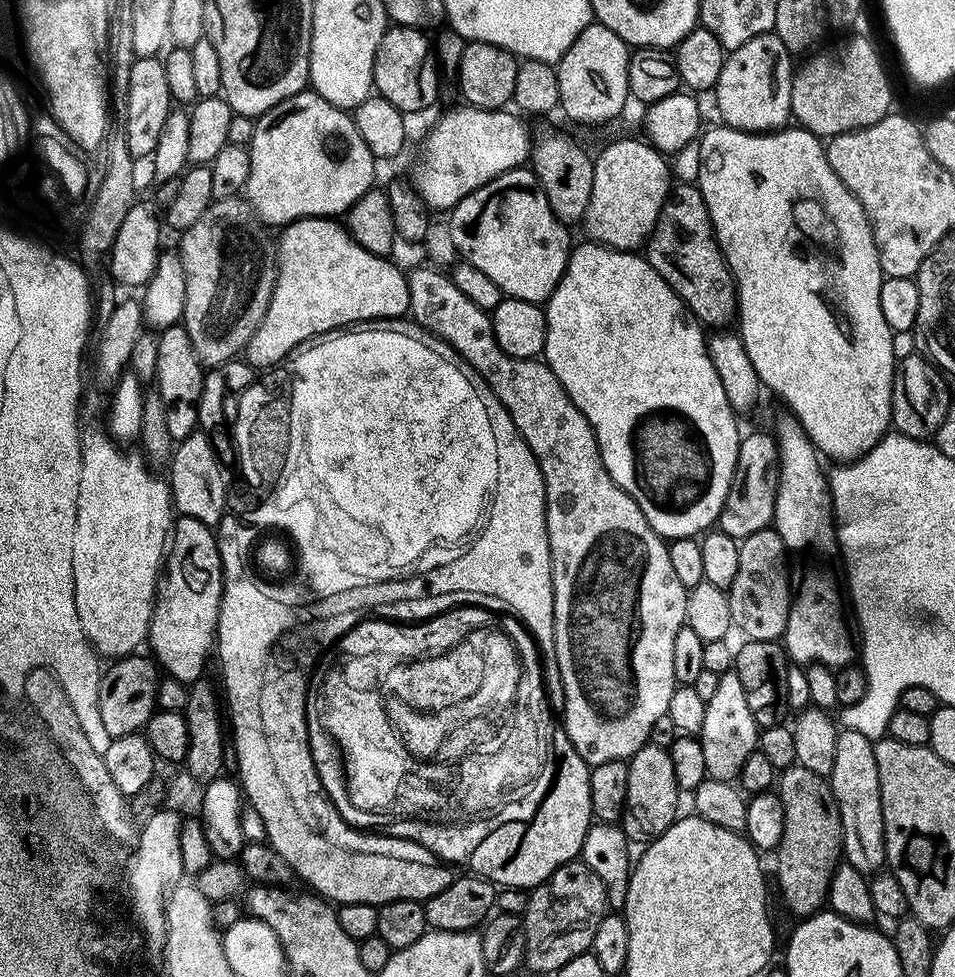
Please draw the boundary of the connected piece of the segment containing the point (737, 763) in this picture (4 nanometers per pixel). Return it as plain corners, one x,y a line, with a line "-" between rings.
729,670
715,677
712,693
707,693
705,717
698,739
702,755
706,757
706,770
713,780
735,781
742,770
742,762
758,748
758,727
750,712
747,692
736,671

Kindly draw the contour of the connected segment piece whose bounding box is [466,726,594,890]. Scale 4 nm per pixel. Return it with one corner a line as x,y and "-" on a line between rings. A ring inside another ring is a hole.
553,727
552,753
545,762
546,778
541,784
542,793
535,801
532,820
509,820
491,831
475,847
466,861
475,875
489,880
500,888
531,890
541,880
550,878
558,866
577,859
586,838
586,830
594,823
592,795
590,794
590,766
574,750
566,730

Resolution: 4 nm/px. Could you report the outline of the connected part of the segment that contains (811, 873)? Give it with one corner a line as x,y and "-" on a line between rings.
795,763
791,768
781,771
778,776
778,795
784,811
782,842
774,850
776,856
776,880
780,883
780,892
784,895
784,904
796,915
796,918
812,916
825,907
828,898
830,878
836,865
842,860
842,818
838,814
838,802
832,793
832,785
814,770
806,770

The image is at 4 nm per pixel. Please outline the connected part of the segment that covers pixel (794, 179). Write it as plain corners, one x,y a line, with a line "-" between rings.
719,126
720,128
712,128
703,133
699,137
698,145
700,144
700,161
696,164
696,177
694,177
695,183
700,189
702,198
706,202
706,210
710,210
710,222
714,226
716,231
716,241
720,244
720,249
724,254
724,260
728,264
729,270
732,271
732,281
736,283
736,315
735,319
740,320
740,328
738,327
738,335
740,340
744,344
746,354
750,358
750,362
754,366
754,370
758,374
761,385
765,389
768,388
785,404
787,411
791,415
798,418
798,422
802,422
802,426
806,430
806,434
812,439
812,445
815,446
816,451
820,453
821,457
827,458
828,456
832,462
851,462
857,460
864,453
869,452
873,446
875,446
881,438
883,438
889,431
892,423
892,383
894,382
894,374
896,373
897,361
894,358
894,349
892,347
892,334
893,330
890,326
886,326
886,318
882,315
881,305
881,291
882,282
885,280
884,271
880,265
880,255
878,254
878,246
876,245
876,239
872,233
872,227
868,221
868,215
866,210
858,202
858,198
854,198
854,194
850,194
850,190
842,182
842,178
838,178
838,174
834,174
834,170
830,166
828,161
828,153
825,145
822,143
821,137
816,136
812,132
808,132
807,129
801,126
788,126
783,130
773,131
771,134
757,134
754,132
743,132
740,128
730,128
727,126

